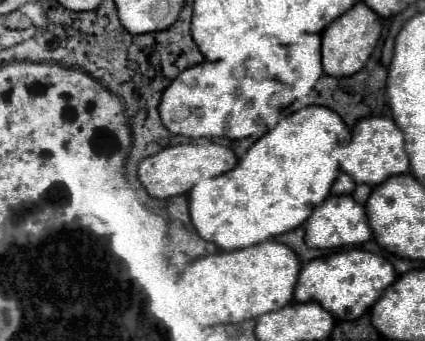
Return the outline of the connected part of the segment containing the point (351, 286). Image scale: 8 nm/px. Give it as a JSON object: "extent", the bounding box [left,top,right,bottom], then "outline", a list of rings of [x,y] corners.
{"extent":[295,249,395,321],"outline":[[[347,249],[335,251],[327,257],[319,257],[303,265],[299,273],[299,281],[295,287],[295,301],[299,303],[319,303],[333,317],[343,321],[359,319],[395,281],[393,265],[369,251],[363,249]]]}

